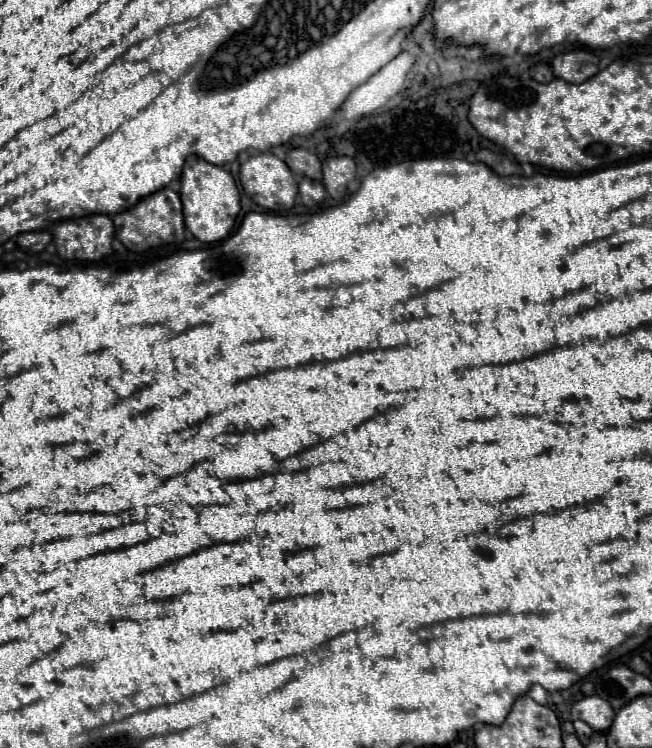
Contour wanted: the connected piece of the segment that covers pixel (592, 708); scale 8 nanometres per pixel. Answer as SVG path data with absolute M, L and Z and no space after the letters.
M599 696L583 698L583 700L575 702L571 708L571 718L583 720L595 732L605 732L609 728L609 724L613 722L613 716L615 716L615 712L613 712L611 704Z

